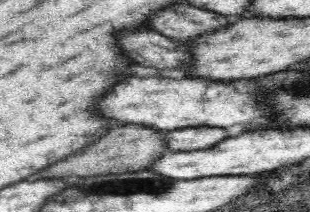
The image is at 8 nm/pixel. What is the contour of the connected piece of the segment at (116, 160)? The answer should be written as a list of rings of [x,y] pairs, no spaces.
[[[130,124],[130,126],[110,130],[96,144],[88,146],[80,154],[74,154],[58,164],[52,164],[50,168],[42,170],[40,174],[44,178],[66,178],[66,176],[90,178],[90,176],[110,174],[110,172],[138,172],[138,170],[150,168],[164,154],[166,154],[166,142],[164,142],[162,132],[154,132],[154,128],[142,128],[142,126]]]

